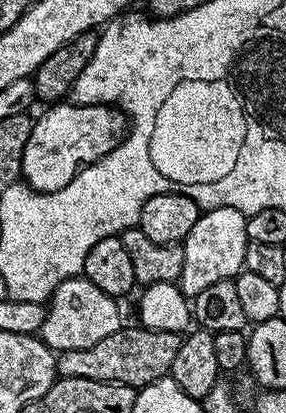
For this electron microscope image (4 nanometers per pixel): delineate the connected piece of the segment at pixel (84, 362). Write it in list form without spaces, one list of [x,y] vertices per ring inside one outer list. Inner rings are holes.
[[[143,325],[123,326],[122,330],[104,337],[92,349],[63,351],[58,355],[58,373],[64,379],[87,379],[105,383],[123,383],[135,389],[146,387],[152,381],[169,376],[172,357],[180,349],[183,336],[176,332],[150,330]]]

